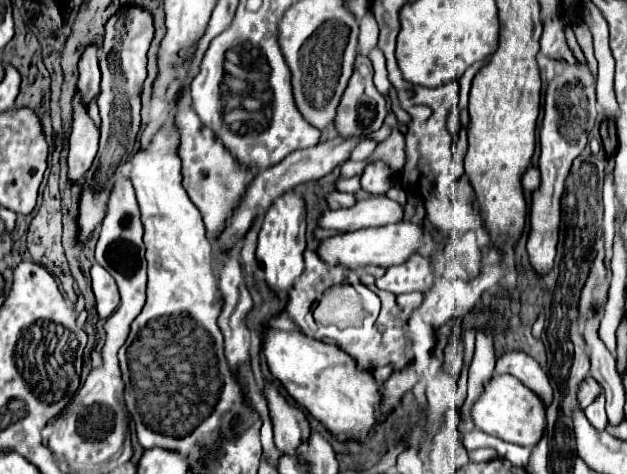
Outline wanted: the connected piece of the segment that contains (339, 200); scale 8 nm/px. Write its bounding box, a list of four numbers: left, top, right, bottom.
[328,191,356,209]

